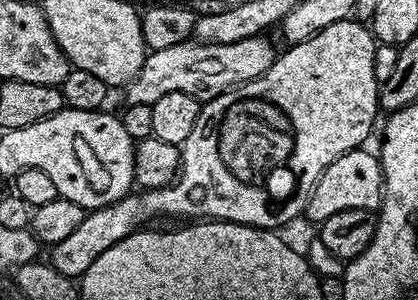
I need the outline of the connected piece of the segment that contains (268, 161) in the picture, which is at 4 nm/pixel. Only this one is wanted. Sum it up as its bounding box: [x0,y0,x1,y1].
[50,17,378,280]

